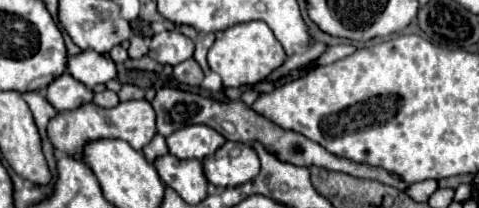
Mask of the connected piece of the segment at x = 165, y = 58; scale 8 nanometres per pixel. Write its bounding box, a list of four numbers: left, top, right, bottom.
[149,31,195,65]

